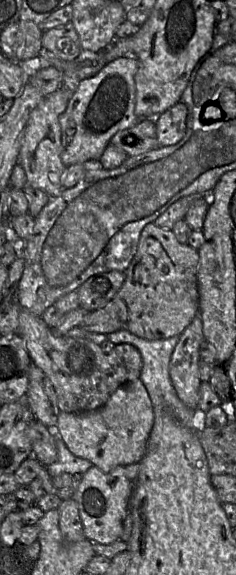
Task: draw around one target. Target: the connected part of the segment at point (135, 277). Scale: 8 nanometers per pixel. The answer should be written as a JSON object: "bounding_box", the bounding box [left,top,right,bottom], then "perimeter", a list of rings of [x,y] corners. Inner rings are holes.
{"bounding_box":[79,223,199,340],"perimeter":[[[149,223],[140,234],[136,253],[124,273],[125,280],[120,290],[103,308],[87,312],[79,326],[89,332],[102,334],[127,330],[146,340],[179,336],[199,313],[198,267],[197,250],[188,244],[179,243],[172,230]]]}

